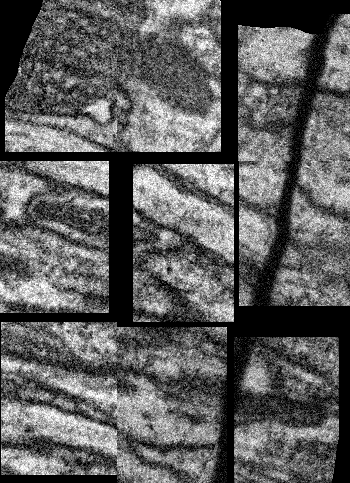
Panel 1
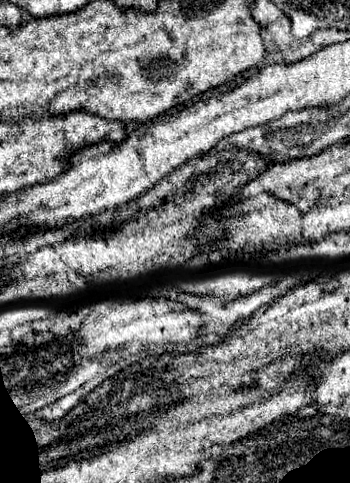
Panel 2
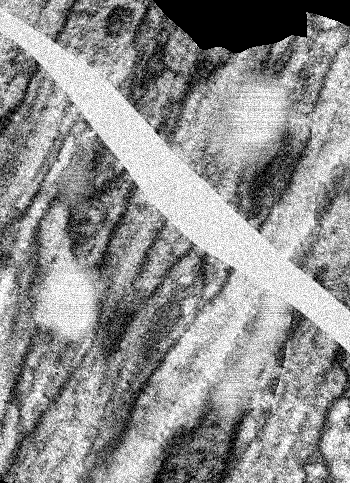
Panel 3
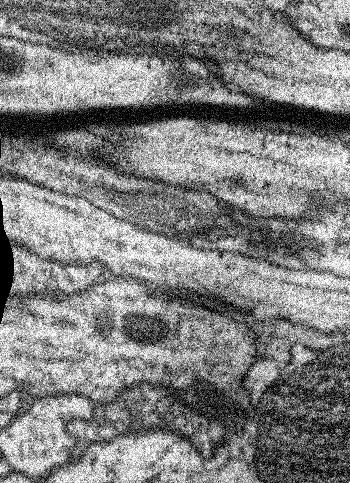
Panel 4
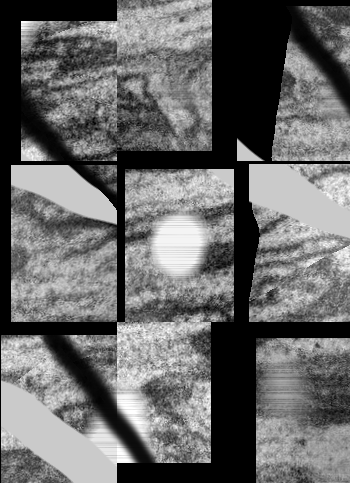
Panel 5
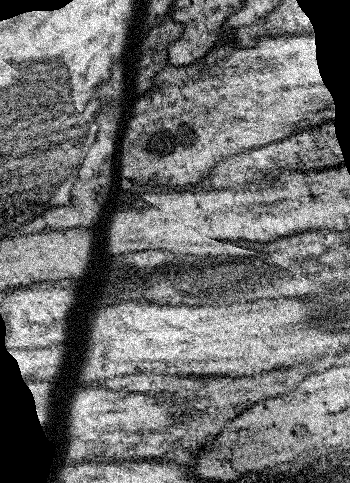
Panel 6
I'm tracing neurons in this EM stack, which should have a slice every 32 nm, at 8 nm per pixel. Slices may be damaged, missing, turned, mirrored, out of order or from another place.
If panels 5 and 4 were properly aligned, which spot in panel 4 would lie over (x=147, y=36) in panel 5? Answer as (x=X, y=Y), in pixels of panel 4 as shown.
(x=294, y=302)

